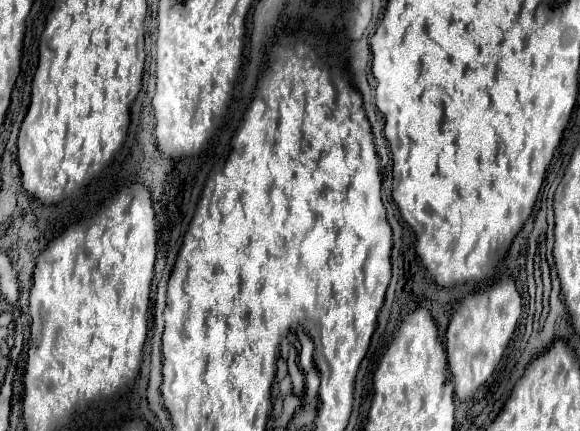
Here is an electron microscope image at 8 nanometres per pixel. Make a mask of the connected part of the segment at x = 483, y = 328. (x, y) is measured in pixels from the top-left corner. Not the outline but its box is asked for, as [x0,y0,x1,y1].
[445,276,521,400]

